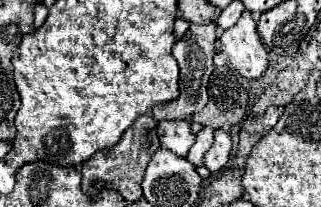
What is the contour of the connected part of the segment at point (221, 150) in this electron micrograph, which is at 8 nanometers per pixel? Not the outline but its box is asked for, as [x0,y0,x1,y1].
[203,130,231,172]

